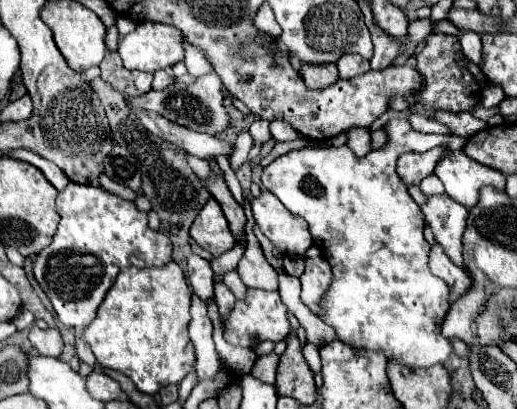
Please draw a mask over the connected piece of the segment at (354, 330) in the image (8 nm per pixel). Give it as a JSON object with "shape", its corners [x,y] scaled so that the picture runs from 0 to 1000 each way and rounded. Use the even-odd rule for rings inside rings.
{"shape":[[[756,291],[749,296],[741,311],[737,311],[745,325],[749,325],[749,350],[729,364],[729,369],[718,369],[714,379],[706,379],[702,389],[691,389],[683,379],[683,369],[663,355],[663,359],[632,359],[632,364],[621,364],[621,359],[590,359],[590,364],[574,364],[574,369],[559,369],[544,384],[536,384],[528,399],[520,399],[513,413],[509,413],[509,452],[528,472],[536,477],[536,487],[567,521],[567,526],[578,526],[594,540],[598,550],[598,565],[605,575],[605,589],[613,599],[621,599],[632,638],[640,643],[640,658],[644,658],[644,687],[640,687],[640,702],[636,702],[636,721],[625,731],[625,770],[621,780],[636,795],[648,800],[656,829],[671,844],[683,844],[691,853],[737,853],[749,873],[764,873],[772,878],[776,888],[791,892],[791,897],[830,897],[838,888],[857,888],[868,878],[868,868],[876,863],[872,853],[872,839],[853,819],[853,790],[849,780],[857,780],[868,760],[868,741],[865,741],[865,726],[868,726],[868,702],[865,692],[857,692],[849,677],[841,677],[834,663],[830,663],[830,594],[822,589],[818,579],[818,521],[814,521],[814,506],[795,487],[795,477],[787,472],[787,457],[776,447],[776,438],[768,433],[764,423],[764,399],[772,389],[772,379],[779,374],[791,374],[791,369],[807,369],[807,359],[845,359],[845,355],[865,355],[872,369],[884,369],[884,364],[896,364],[896,355],[903,350],[903,340],[896,335],[884,335],[884,330],[841,330],[841,325],[814,325],[814,320],[803,320],[787,291]]]}

